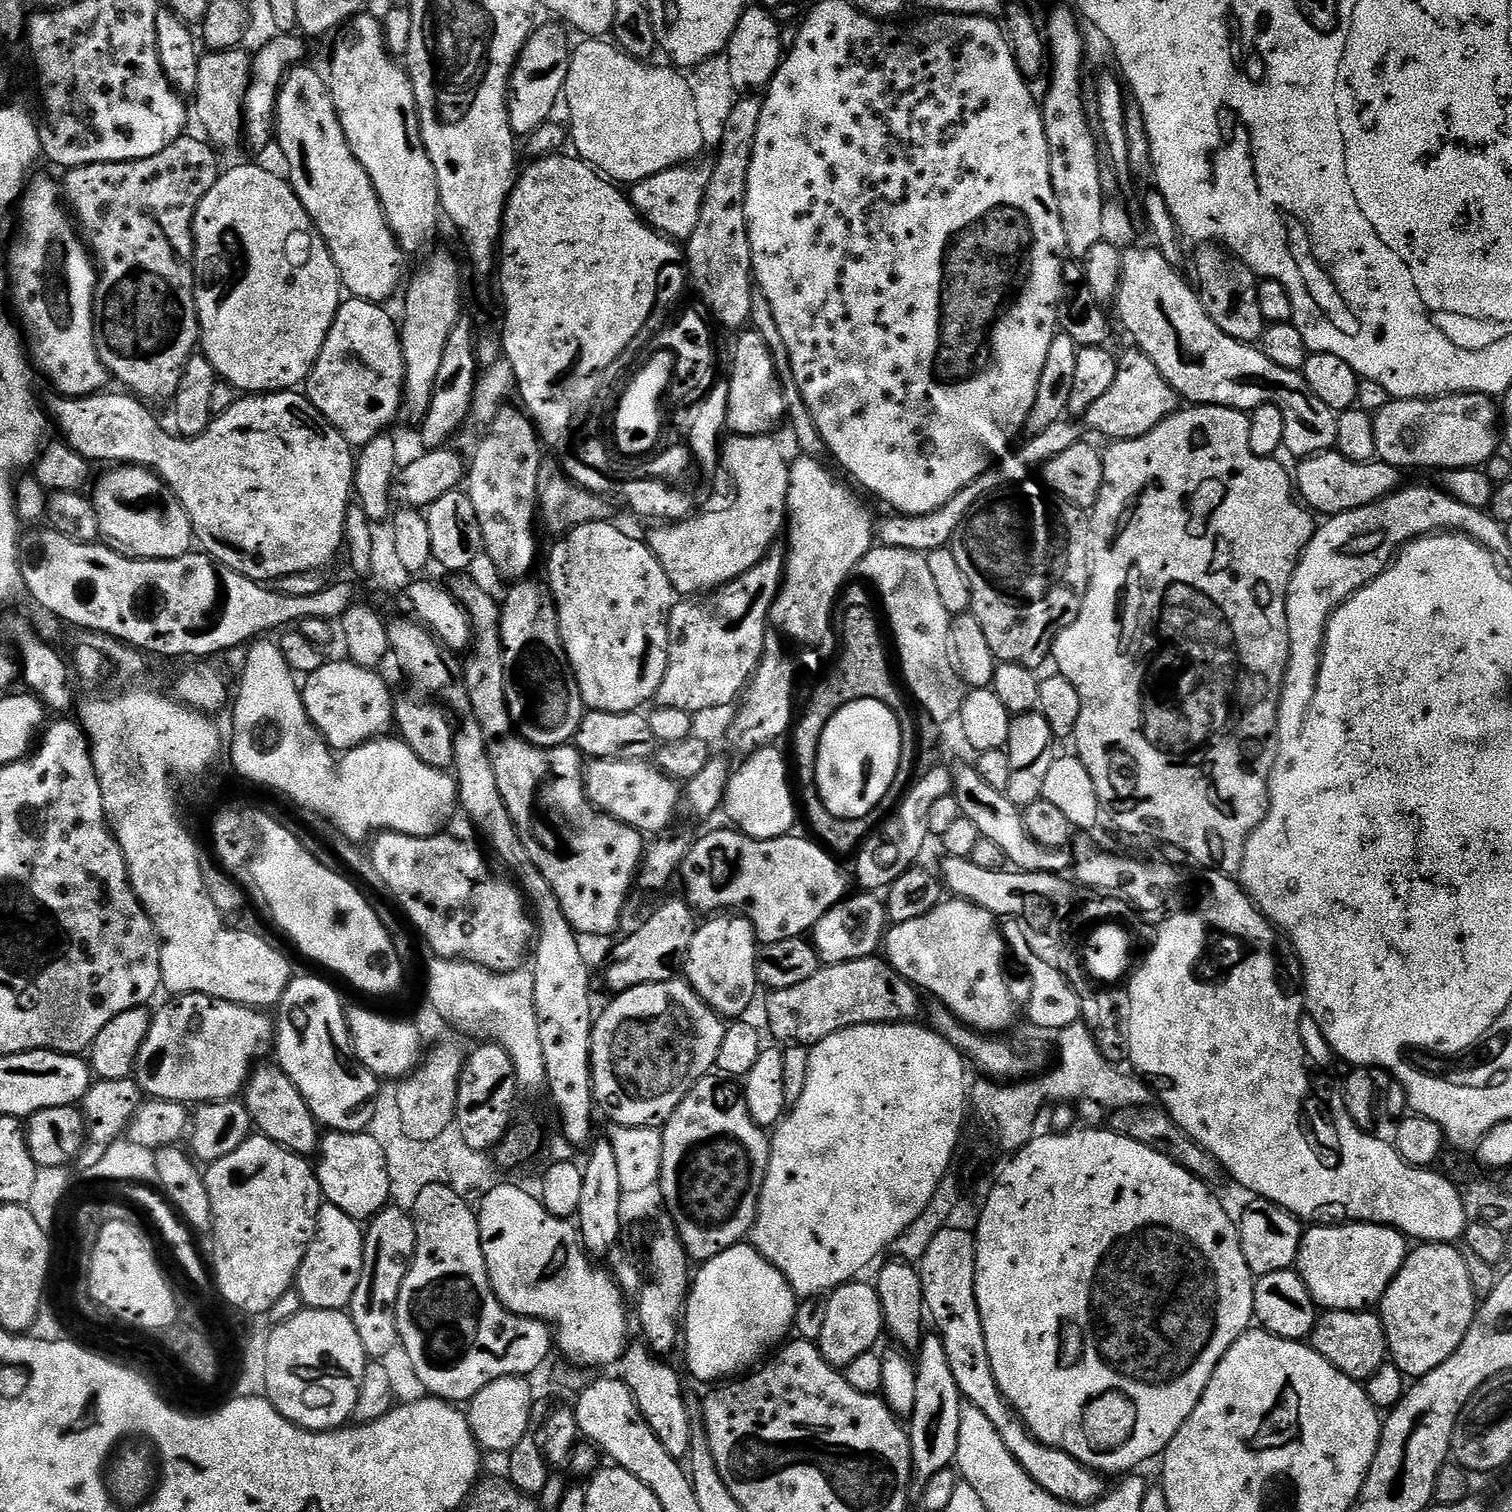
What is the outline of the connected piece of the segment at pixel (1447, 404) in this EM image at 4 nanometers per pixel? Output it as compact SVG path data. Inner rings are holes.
M1458 394L1457 396L1437 396L1435 400L1398 400L1395 398L1387 401L1389 404L1381 410L1380 413L1375 413L1373 424L1374 442L1376 443L1376 456L1381 461L1388 463L1392 467L1401 470L1407 468L1436 468L1435 470L1455 469L1455 468L1472 468L1479 469L1485 465L1487 460L1494 455L1497 455L1496 440L1498 444L1498 408L1494 405L1493 397L1478 396L1474 394Z

